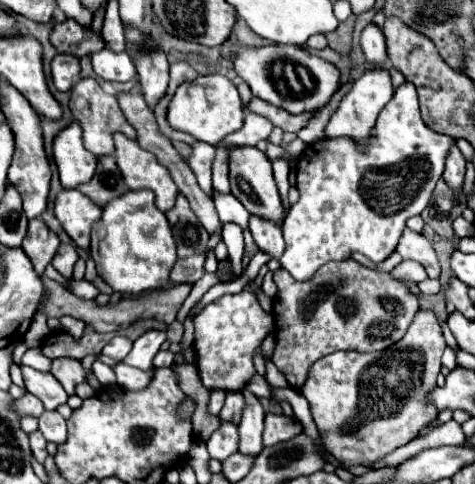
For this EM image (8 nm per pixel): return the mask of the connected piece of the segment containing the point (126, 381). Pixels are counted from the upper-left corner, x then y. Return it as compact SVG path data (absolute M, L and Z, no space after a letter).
M125 363L113 365L113 371L117 377L117 385L121 385L123 389L131 389L131 391L147 387L149 381L153 379L153 371L141 371L141 369L129 367Z

